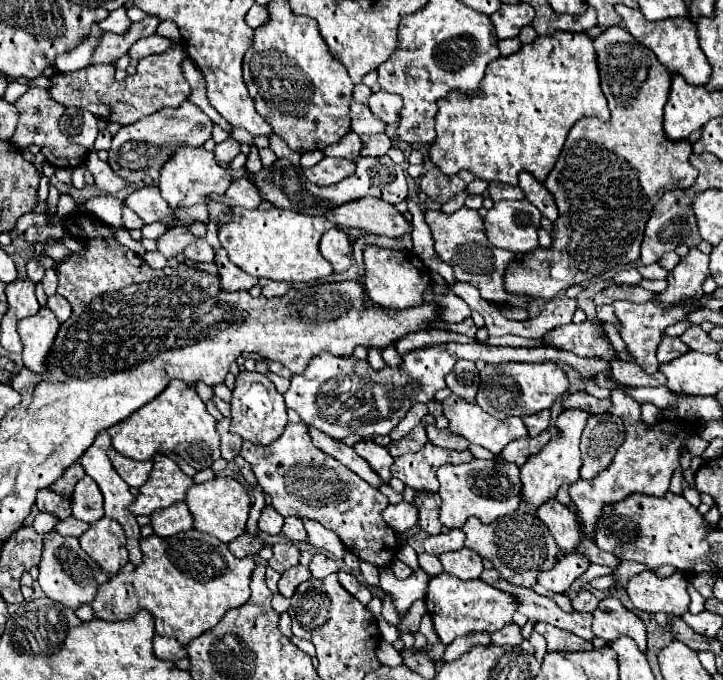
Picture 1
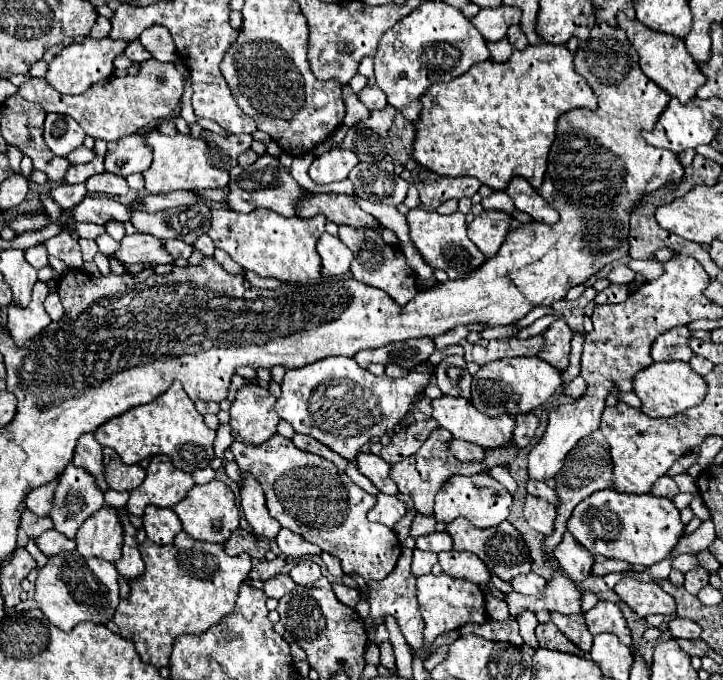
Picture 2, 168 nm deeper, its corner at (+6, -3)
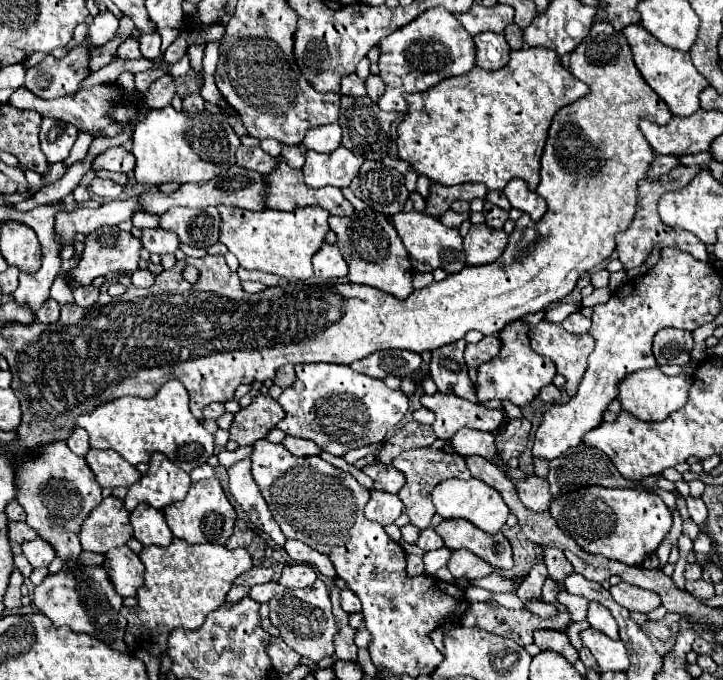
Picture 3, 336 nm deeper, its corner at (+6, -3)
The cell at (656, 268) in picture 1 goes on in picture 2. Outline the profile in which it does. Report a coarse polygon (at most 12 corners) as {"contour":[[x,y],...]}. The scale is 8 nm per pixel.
{"contour":[[618,264],[606,278],[614,284],[630,284],[634,272]]}

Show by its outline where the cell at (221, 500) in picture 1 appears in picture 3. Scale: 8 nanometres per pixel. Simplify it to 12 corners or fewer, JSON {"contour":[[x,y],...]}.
{"contour":[[218,478],[164,508],[172,534],[224,544],[236,522]]}

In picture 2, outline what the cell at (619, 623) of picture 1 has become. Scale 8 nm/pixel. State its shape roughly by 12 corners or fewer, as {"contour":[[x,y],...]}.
{"contour":[[600,600],[586,612],[592,636],[612,632],[632,646],[630,628],[612,602]]}

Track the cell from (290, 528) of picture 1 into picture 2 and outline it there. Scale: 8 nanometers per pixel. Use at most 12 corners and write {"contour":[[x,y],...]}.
{"contour":[[282,528],[276,544],[284,556],[302,558],[322,550]]}

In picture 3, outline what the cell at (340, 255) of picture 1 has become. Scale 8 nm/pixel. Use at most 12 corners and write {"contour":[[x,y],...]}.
{"contour":[[324,242],[314,254],[318,278],[342,278],[348,274],[336,244]]}

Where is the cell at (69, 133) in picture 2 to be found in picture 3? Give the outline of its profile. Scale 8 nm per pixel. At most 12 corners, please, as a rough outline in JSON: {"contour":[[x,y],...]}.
{"contour":[[42,118],[40,146],[48,162],[68,158],[78,128]]}

